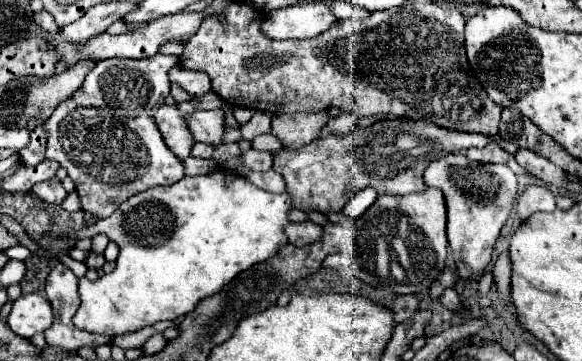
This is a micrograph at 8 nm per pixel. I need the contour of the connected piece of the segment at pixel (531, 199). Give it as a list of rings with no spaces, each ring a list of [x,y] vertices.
[[[529,185],[517,203],[517,213],[521,219],[527,219],[535,211],[553,211],[555,209],[555,197],[549,187],[545,185]]]

